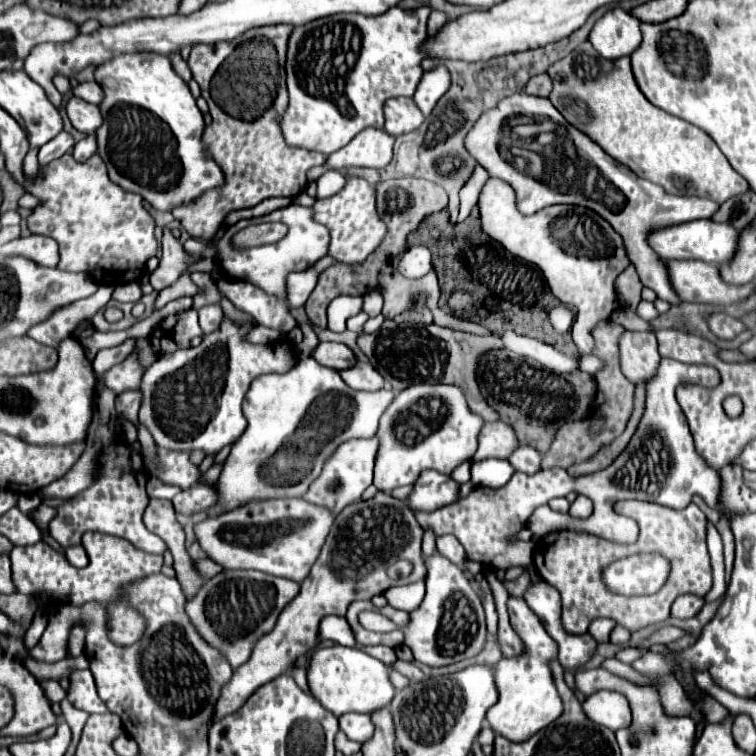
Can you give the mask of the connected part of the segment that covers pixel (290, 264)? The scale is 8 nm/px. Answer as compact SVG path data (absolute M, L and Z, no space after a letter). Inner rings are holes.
M288 205L284 209L278 209L270 215L264 217L256 217L256 219L244 219L238 221L236 225L226 227L224 235L218 239L216 245L216 263L220 265L220 271L226 273L232 279L240 279L246 283L252 283L256 287L260 287L262 291L266 291L268 295L286 301L288 293L286 293L286 277L294 271L306 271L310 269L314 263L318 263L322 257L326 257L328 253L328 243L330 243L330 233L328 229L324 229L322 223L318 223L314 219L314 209L310 207L302 207L302 205ZM266 221L280 221L288 225L288 235L272 245L264 245L264 247L250 247L250 249L234 249L230 247L230 239L234 233L238 233L240 229L248 227L250 223L266 223Z

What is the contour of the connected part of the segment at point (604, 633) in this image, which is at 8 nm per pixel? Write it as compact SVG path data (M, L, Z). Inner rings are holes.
M594 619L592 625L590 625L590 629L588 629L588 633L592 637L596 637L598 643L604 643L604 641L610 639L610 631L612 631L614 625L616 623L612 619Z

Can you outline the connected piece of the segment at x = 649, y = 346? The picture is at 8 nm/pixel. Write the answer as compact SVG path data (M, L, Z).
M624 331L620 335L620 367L632 383L646 383L660 363L658 343L650 331Z

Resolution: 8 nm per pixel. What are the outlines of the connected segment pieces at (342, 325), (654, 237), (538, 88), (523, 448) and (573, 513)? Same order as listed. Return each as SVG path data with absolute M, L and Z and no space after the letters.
M336 297L328 307L328 329L342 333L346 331L346 319L362 311L364 297Z
M698 219L692 223L654 229L652 233L648 233L648 245L664 259L700 259L714 265L722 265L724 261L732 259L732 253L736 251L736 241L736 229L726 223L716 223L712 219Z
M540 73L540 75L532 77L532 79L524 85L524 93L538 95L538 97L548 97L550 91L552 91L552 81L550 81L548 73Z
M518 445L516 451L512 451L512 455L508 457L508 463L522 473L536 473L536 469L540 469L540 453L530 447L530 445Z
M578 495L576 501L570 505L568 509L568 515L570 517L576 517L576 519L586 519L592 515L592 501L584 495Z

